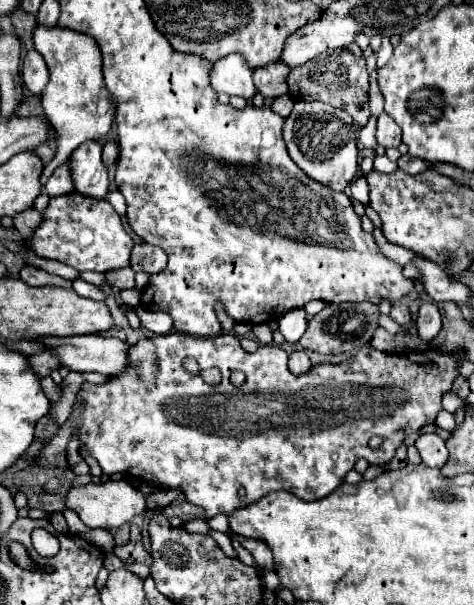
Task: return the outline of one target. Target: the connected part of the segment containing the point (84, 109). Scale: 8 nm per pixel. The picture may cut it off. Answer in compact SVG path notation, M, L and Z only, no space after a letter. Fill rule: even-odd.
M36 26L34 30L34 44L36 44L36 50L44 56L46 64L48 64L48 70L50 70L50 82L46 84L44 92L42 92L42 106L44 106L44 112L54 128L54 140L56 140L56 156L54 160L44 168L44 178L42 182L46 182L46 176L50 174L52 168L64 164L70 156L70 152L80 146L82 142L86 140L100 140L102 136L108 134L108 130L112 128L114 124L114 116L116 116L116 104L110 100L112 94L108 92L108 88L104 86L104 76L102 76L102 54L100 54L100 48L96 44L96 40L92 36L84 36L84 34L78 34L74 30L68 30L68 28L44 28L44 26ZM112 102L110 108L104 108L102 110L102 104Z

